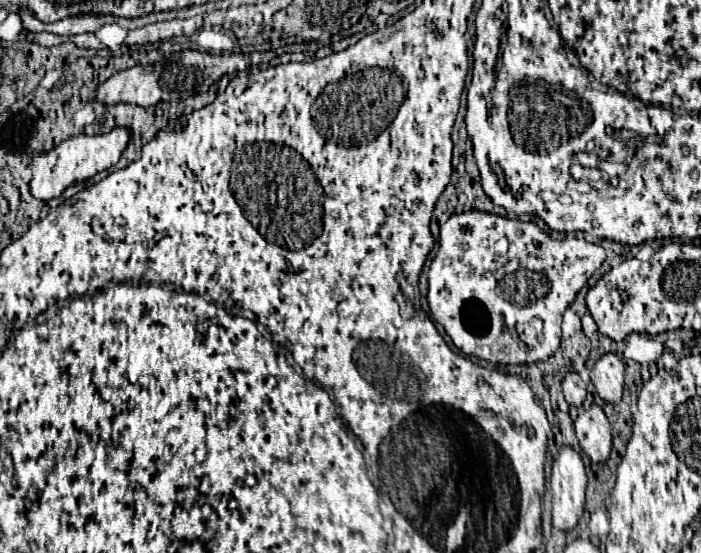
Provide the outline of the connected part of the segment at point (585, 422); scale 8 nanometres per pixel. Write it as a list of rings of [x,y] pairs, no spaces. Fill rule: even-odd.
[[[591,404],[587,409],[578,408],[578,417],[574,421],[574,428],[579,446],[591,458],[591,462],[607,462],[609,452],[611,452],[611,424],[609,424],[605,412],[597,404]]]

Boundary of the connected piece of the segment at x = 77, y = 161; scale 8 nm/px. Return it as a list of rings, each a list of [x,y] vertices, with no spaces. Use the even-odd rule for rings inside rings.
[[[115,126],[113,130],[105,132],[105,134],[79,134],[75,138],[69,138],[65,142],[61,142],[59,146],[51,148],[49,152],[37,152],[33,154],[33,180],[31,180],[31,194],[39,200],[51,200],[61,196],[61,192],[75,184],[75,182],[83,182],[91,176],[95,176],[97,172],[109,170],[111,166],[117,164],[121,152],[125,150],[129,142],[129,132],[125,128]]]

